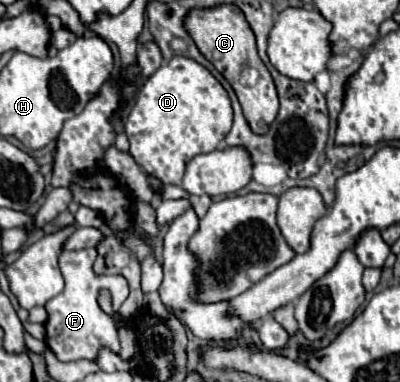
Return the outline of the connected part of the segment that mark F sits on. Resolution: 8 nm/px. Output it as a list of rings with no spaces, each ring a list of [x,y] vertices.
[[[64,250],[60,256],[60,270],[64,276],[64,290],[54,296],[48,304],[48,320],[46,320],[46,346],[56,354],[62,362],[72,360],[96,360],[100,346],[108,346],[110,350],[118,352],[118,330],[112,320],[112,316],[104,314],[98,306],[98,292],[104,288],[112,296],[112,308],[118,310],[120,304],[128,296],[128,282],[124,276],[98,276],[92,270],[92,264],[96,260],[96,250]]]

